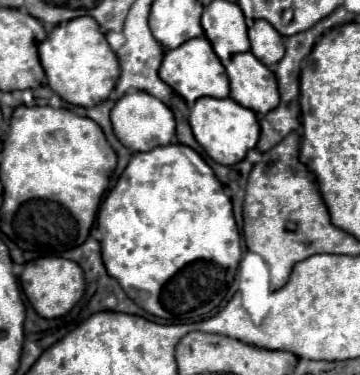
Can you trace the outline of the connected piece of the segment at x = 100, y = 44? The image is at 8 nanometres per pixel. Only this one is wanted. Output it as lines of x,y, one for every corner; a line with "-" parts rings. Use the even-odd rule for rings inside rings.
77,17
65,25
57,25
49,37
39,43
39,59
49,87
71,105
93,107
105,101
119,79
117,55
111,51
93,17

